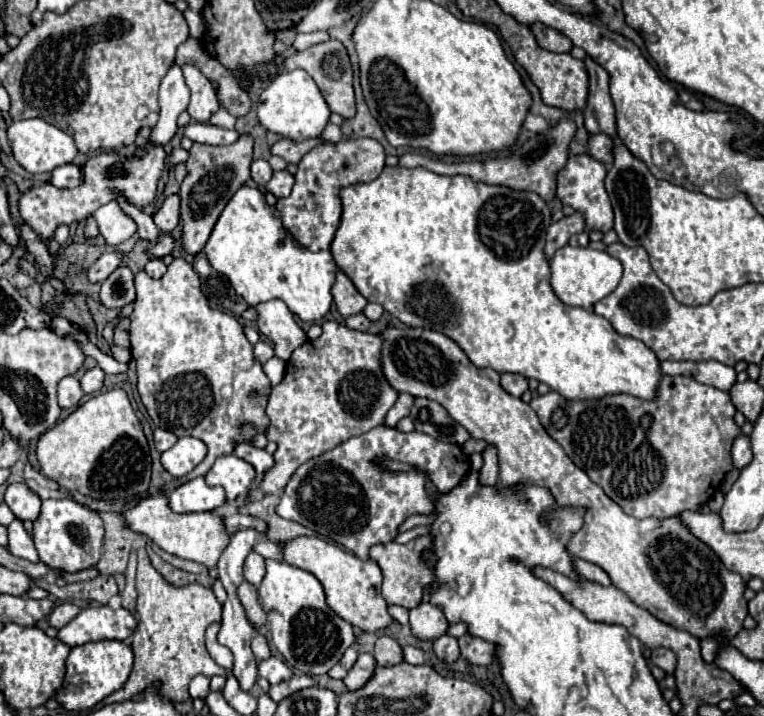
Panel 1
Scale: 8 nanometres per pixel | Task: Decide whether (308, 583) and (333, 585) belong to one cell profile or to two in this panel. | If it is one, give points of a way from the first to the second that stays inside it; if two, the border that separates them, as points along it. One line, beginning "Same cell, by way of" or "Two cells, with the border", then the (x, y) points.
Two cells, with the border (283, 561), (292, 566), (302, 568), (302, 570), (306, 570), (310, 574), (314, 574), (323, 586), (326, 604), (340, 618), (349, 622)

